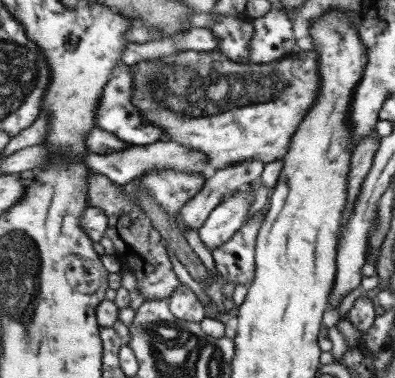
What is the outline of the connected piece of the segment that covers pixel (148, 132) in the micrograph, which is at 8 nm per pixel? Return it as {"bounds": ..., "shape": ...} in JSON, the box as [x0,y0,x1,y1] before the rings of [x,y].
{"bounds":[98,63,164,146],"shape":[[[121,63],[116,67],[115,73],[110,79],[111,81],[108,81],[108,86],[100,99],[98,127],[114,133],[118,139],[122,139],[132,146],[147,146],[164,140],[164,128],[148,122],[135,104],[133,96],[137,87],[135,87],[135,73],[132,72],[132,68]]]}

